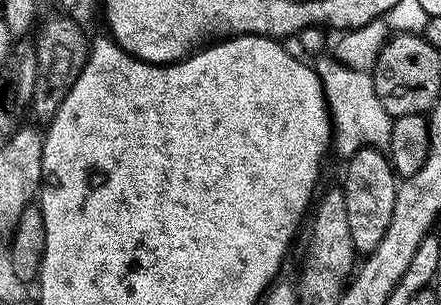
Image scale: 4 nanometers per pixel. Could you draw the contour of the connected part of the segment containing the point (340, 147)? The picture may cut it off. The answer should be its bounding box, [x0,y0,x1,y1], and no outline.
[312,57,392,157]

